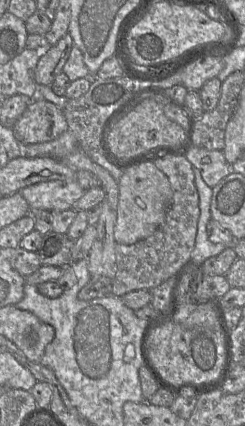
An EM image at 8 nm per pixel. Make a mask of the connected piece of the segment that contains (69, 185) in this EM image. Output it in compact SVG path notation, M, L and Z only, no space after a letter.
M59 180L41 182L19 191L27 201L30 210L63 211L71 209L84 194L77 181Z

